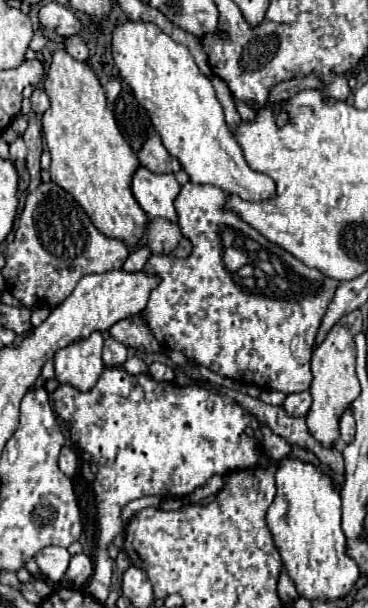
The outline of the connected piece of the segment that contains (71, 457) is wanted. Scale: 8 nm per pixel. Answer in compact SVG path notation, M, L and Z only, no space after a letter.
M63 448L61 450L61 454L59 454L59 468L61 468L61 472L65 474L65 476L69 476L69 478L73 478L75 474L77 474L77 470L79 470L79 460L77 460L77 454L71 450L71 448Z

